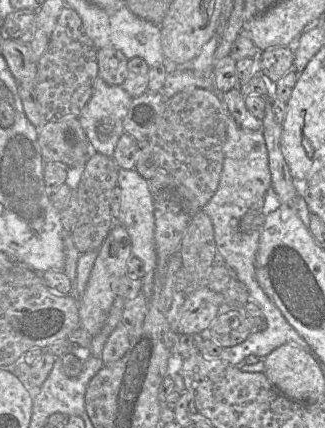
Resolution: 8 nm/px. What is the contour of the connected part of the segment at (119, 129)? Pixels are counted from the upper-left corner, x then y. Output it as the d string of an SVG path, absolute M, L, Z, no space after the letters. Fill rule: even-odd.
M99 76L94 80L93 93L78 116L87 137L91 152L112 157L120 136L124 133L122 120L127 113L132 97L122 88L107 84Z

